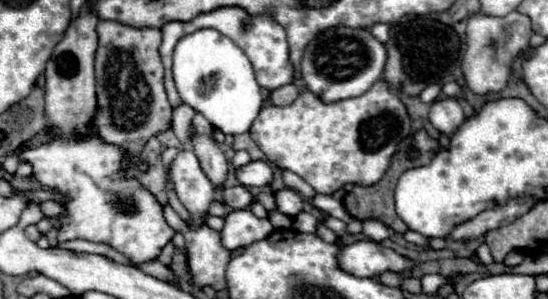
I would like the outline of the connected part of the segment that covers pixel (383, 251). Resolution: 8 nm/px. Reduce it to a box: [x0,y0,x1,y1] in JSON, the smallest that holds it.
[337,241,415,277]

